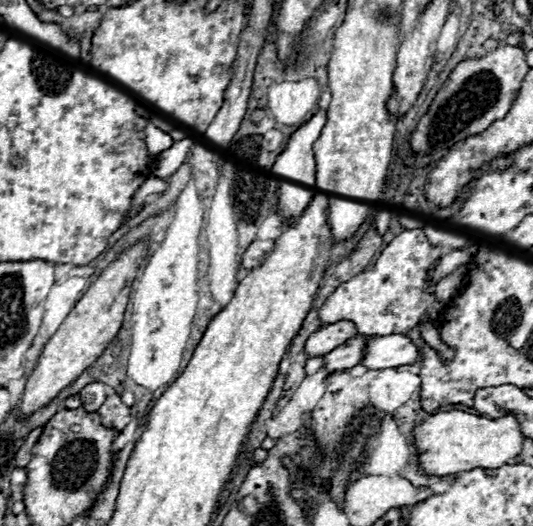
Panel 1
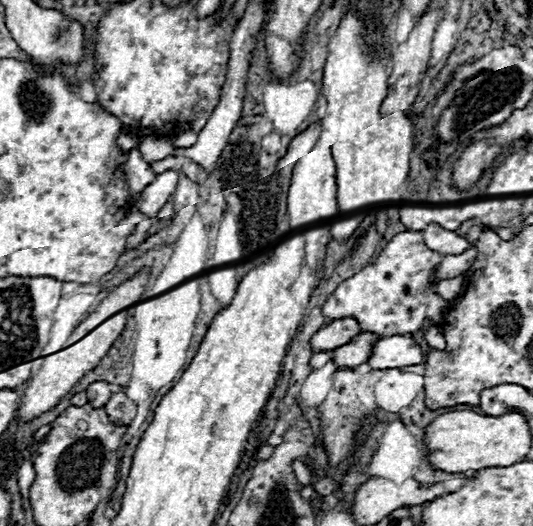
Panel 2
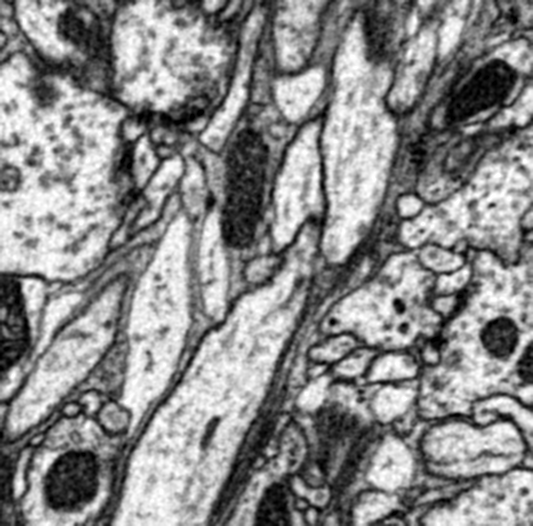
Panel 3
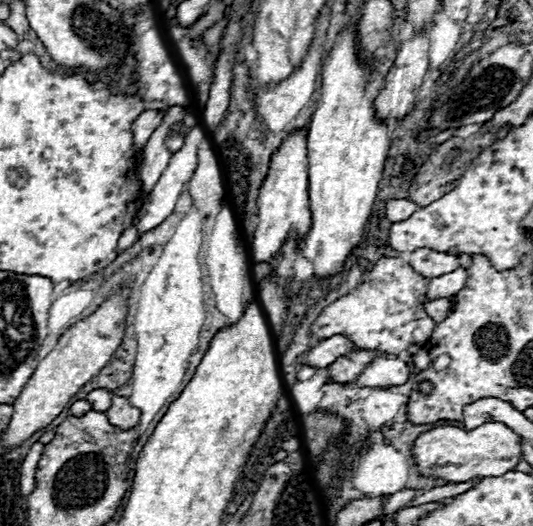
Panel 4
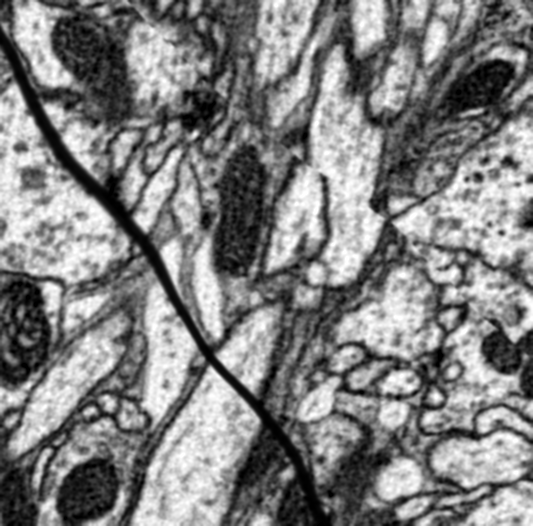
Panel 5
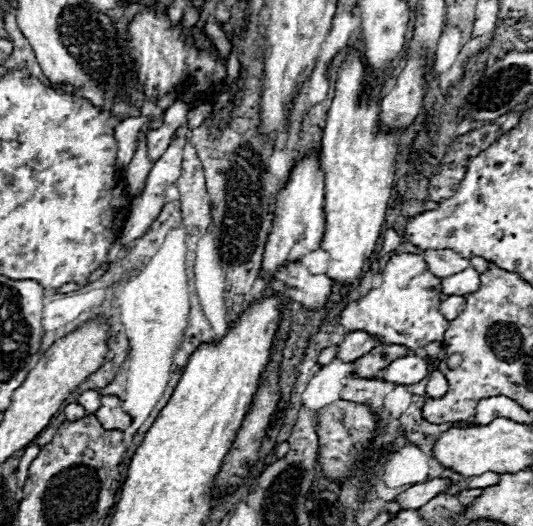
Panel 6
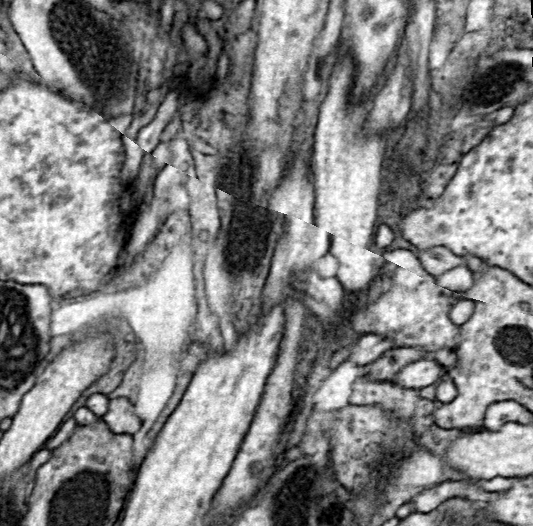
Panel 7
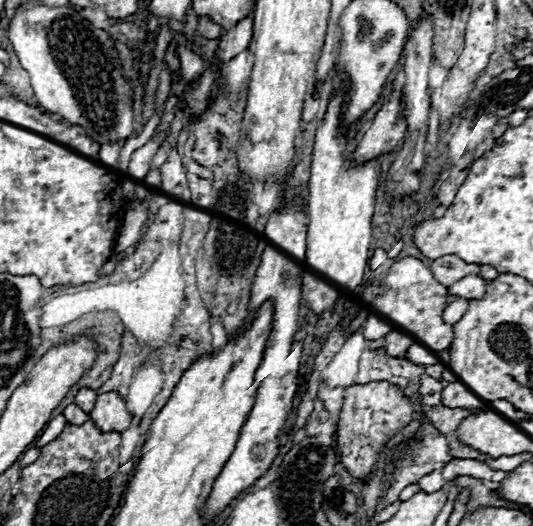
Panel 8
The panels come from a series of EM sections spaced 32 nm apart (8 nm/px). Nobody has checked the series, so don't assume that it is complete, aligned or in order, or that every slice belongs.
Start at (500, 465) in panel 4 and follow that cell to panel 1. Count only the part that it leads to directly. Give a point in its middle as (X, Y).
(452, 442)

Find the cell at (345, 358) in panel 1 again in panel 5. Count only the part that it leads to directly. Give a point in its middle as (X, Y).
(359, 380)

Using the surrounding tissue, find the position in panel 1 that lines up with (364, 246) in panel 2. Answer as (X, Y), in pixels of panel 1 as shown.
(364, 251)

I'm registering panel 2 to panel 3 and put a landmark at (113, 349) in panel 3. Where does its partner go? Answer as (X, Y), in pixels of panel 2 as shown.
(122, 339)

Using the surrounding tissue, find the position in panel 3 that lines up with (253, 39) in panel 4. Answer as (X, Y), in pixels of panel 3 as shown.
(270, 33)

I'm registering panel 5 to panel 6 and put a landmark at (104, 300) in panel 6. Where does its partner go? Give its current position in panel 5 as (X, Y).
(124, 299)

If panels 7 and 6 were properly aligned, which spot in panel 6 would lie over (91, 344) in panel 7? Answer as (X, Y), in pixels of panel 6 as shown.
(82, 340)

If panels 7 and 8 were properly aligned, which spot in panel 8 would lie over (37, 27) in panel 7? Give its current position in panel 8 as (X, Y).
(35, 44)

